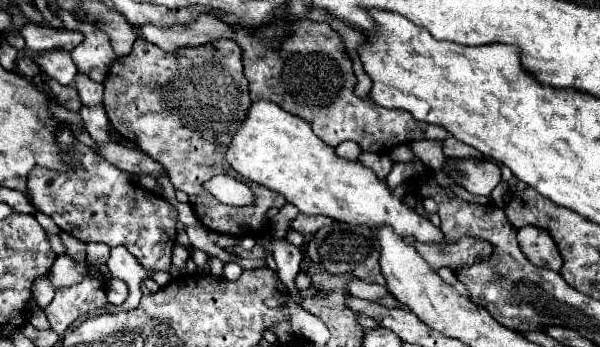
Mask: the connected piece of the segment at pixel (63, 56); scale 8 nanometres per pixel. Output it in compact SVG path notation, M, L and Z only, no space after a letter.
M48 50L34 58L34 62L56 82L60 84L72 84L76 76L76 66L70 58L68 50Z

